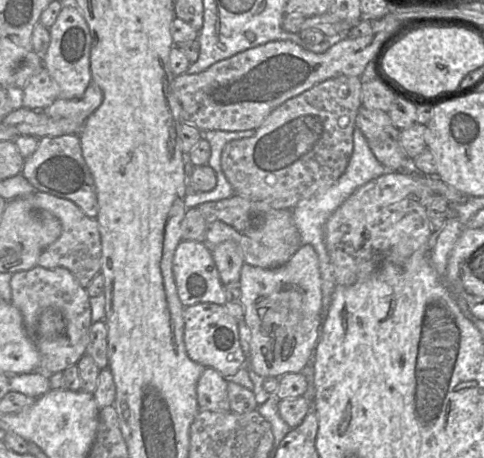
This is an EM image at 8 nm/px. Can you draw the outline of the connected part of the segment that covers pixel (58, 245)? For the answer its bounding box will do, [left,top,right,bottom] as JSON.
[21,192,102,288]

